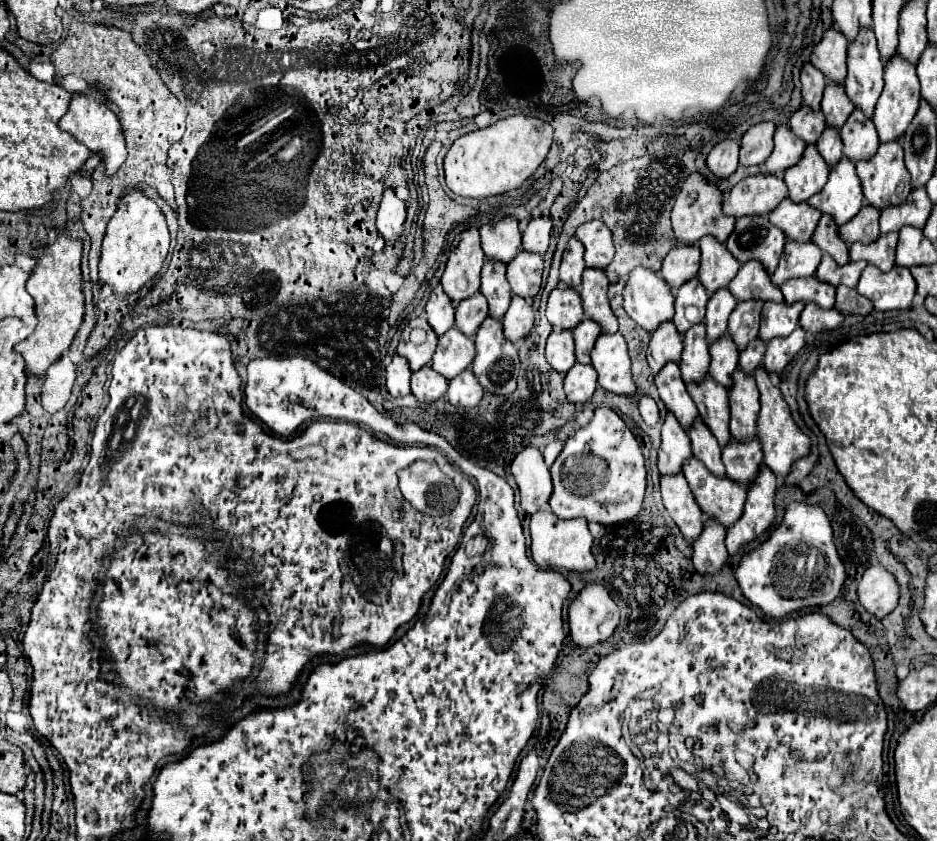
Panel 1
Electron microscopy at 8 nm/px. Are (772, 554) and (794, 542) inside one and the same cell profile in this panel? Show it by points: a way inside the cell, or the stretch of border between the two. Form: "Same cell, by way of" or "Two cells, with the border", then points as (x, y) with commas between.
Same cell, by way of (782, 537)

